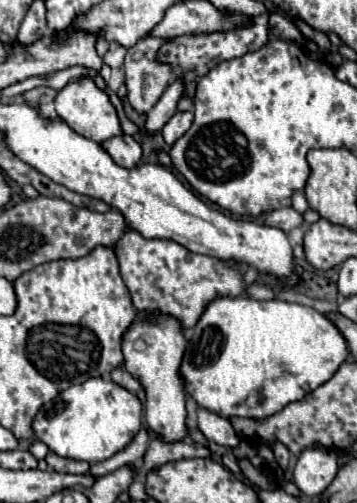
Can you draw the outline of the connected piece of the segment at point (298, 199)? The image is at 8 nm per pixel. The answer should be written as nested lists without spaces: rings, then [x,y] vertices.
[[[296,190],[292,196],[290,196],[290,202],[292,202],[292,208],[300,214],[304,214],[308,210],[308,202],[306,202],[306,196],[302,190]]]

